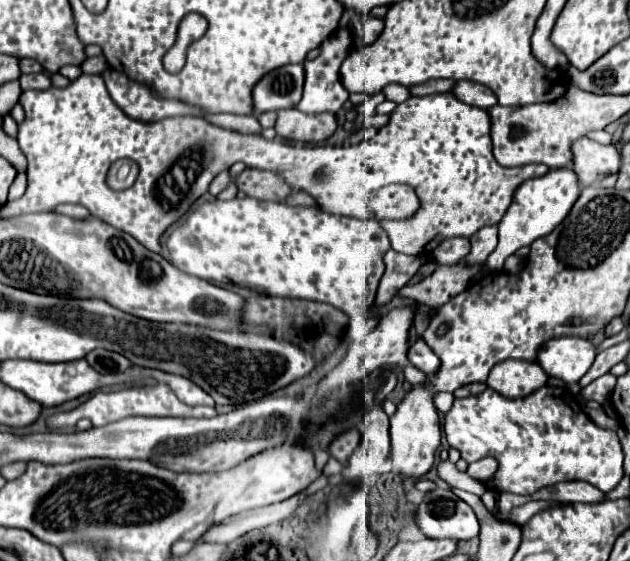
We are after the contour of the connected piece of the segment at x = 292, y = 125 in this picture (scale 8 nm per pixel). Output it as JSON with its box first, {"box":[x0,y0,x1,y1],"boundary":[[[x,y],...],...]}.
{"box":[275,107,337,143],"boundary":[[[295,107],[277,111],[275,131],[283,139],[303,141],[303,143],[319,143],[331,137],[337,129],[335,113],[303,113]]]}

